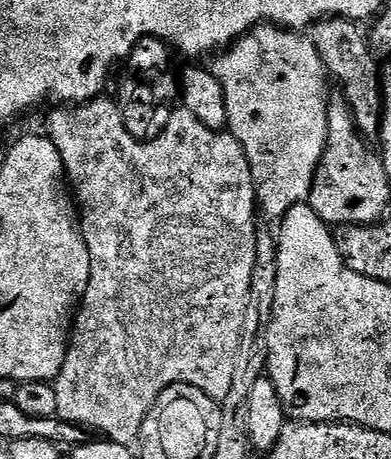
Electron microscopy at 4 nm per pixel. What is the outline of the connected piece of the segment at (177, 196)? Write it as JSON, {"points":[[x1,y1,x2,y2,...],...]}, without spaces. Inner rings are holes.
{"points":[[99,98,97,100,91,100,84,104,77,106,58,106,53,109,54,112,50,116,50,121,47,122,45,131,48,133,50,141,56,146,56,150,60,154,62,159,62,171,65,179,68,181,69,187,73,189,72,196,76,201,76,212,80,217,80,231,82,233,82,240,86,243,86,249,90,255,90,281,86,287,86,291,83,292,80,301,80,307,76,312,76,323,73,325,68,341,68,347,66,350,66,357,64,358,64,366,58,371,56,379,53,381,52,387,56,396,56,410,58,411,57,419,63,420,66,424,79,424,82,428,91,428,99,437,105,438,107,441,122,442,130,436,130,438,137,437,138,429,142,427,142,420,148,414,148,410,156,402,156,398,160,398,160,394,164,390,168,390,174,384,191,384,193,388,199,388,204,395,208,398,212,398,215,402,220,402,228,394,229,388,232,386,232,369,236,367,236,350,238,349,238,343,240,342,240,326,244,322,244,306,248,302,248,290,250,289,250,283,254,277,256,271,256,265,254,265,254,258,258,254,258,246,254,242,254,212,256,213,256,197,254,194,254,179,250,173,250,163,246,160,246,155,241,146,238,145,238,139,235,136,230,135,229,131,214,131,209,129,208,126,204,126,204,123,198,121,194,116,189,114,181,114,182,116,174,116,166,124,166,129,159,134,158,137,155,135,153,138,147,139,145,142,140,142,136,137,125,129,124,122,121,121,121,114,118,112,118,104,112,99,106,100,107,98],[206,234,214,234,216,240,206,240],[190,236,190,240,204,240,208,246,186,246,186,238]]}

